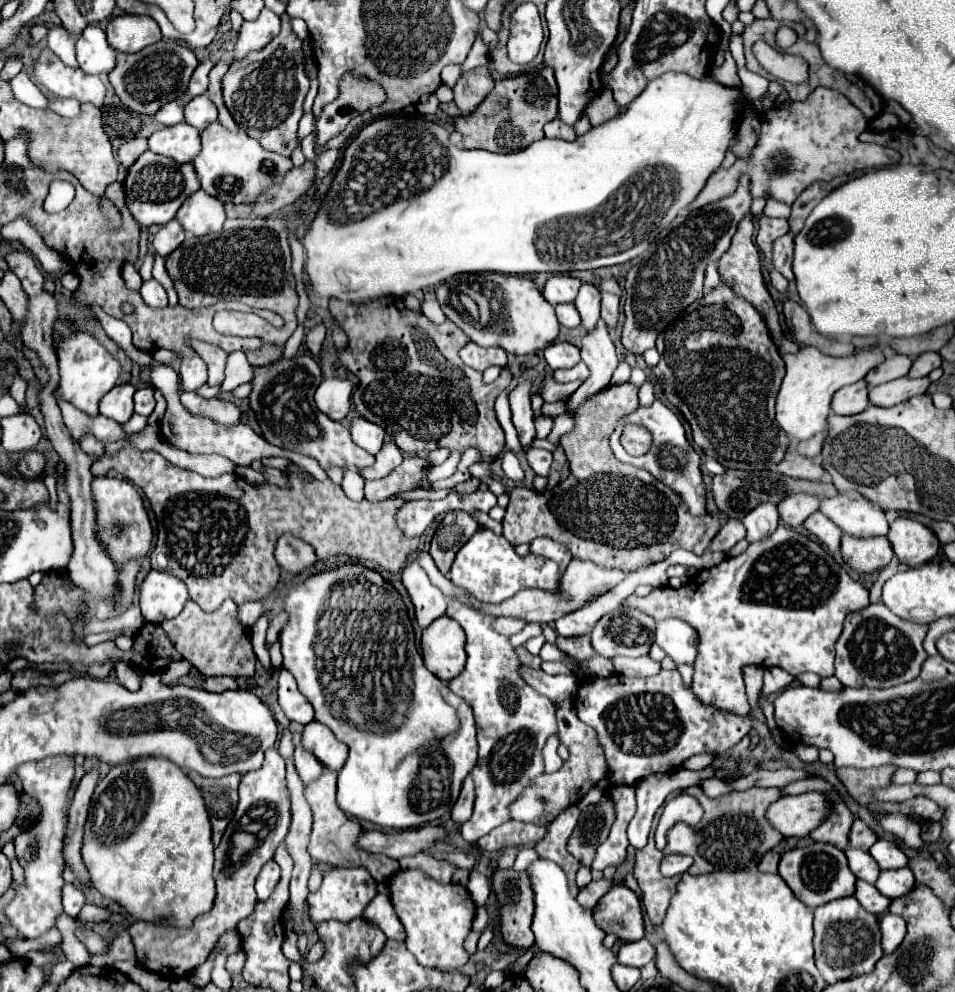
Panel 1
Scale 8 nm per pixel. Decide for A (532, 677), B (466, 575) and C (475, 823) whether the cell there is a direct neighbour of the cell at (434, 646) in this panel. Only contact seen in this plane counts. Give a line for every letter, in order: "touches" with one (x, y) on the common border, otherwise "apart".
A: apart
B: apart
C: touches (464, 645)

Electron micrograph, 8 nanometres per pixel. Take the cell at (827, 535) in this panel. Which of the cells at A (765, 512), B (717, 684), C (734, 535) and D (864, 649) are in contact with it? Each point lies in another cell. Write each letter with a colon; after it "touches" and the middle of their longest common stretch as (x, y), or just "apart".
A: apart
B: touches (819, 542)
C: apart
D: apart

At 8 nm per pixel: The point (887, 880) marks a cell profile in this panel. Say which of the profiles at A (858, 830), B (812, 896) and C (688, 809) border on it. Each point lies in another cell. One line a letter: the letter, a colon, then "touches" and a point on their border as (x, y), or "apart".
A: apart
B: apart
C: apart

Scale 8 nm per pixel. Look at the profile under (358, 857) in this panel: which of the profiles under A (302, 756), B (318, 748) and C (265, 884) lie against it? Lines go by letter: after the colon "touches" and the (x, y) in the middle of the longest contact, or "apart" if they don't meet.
A: touches (316, 777)
B: touches (331, 769)
C: apart

